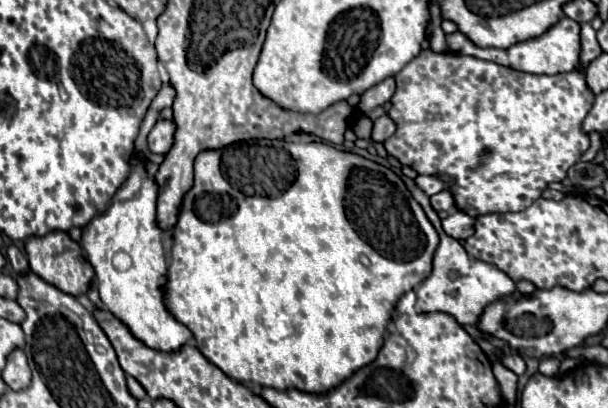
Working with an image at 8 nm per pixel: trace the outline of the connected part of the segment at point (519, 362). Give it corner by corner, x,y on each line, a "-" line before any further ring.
505,355
503,359
501,359
501,363
503,363
503,367
507,367
509,371
513,371
515,375
523,375
525,373
525,361
521,359
521,355

